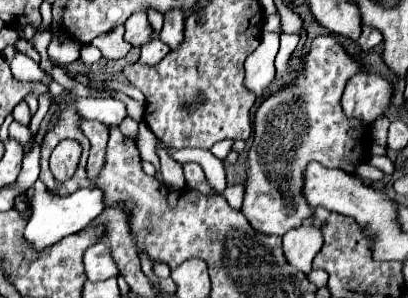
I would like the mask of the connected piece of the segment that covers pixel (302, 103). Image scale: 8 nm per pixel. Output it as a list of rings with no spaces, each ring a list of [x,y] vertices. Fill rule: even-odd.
[[[316,37],[306,53],[300,55],[302,59],[302,73],[294,81],[286,83],[280,91],[272,93],[262,101],[254,115],[254,141],[246,157],[246,195],[244,195],[244,205],[242,213],[248,217],[250,225],[266,235],[284,235],[286,231],[302,225],[304,219],[312,217],[312,209],[302,193],[304,189],[304,171],[310,161],[320,161],[324,167],[330,169],[342,169],[348,173],[346,165],[362,159],[364,155],[368,157],[370,153],[370,127],[364,125],[358,119],[350,119],[344,115],[340,101],[346,83],[350,77],[362,71],[360,63],[354,61],[346,49],[334,39],[334,37]],[[352,129],[366,129],[364,137],[352,137]]]

